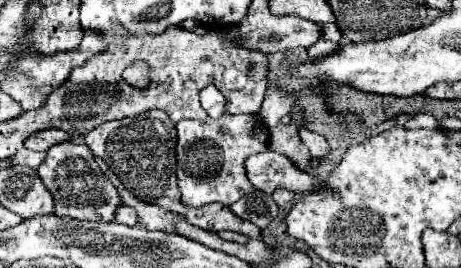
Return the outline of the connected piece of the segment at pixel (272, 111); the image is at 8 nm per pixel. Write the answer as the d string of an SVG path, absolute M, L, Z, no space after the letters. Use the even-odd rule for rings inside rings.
M273 85L267 89L265 93L265 101L261 105L261 111L257 113L257 117L267 125L267 127L275 127L283 115L289 113L291 103L295 101L295 95L285 95L281 91L277 91Z

